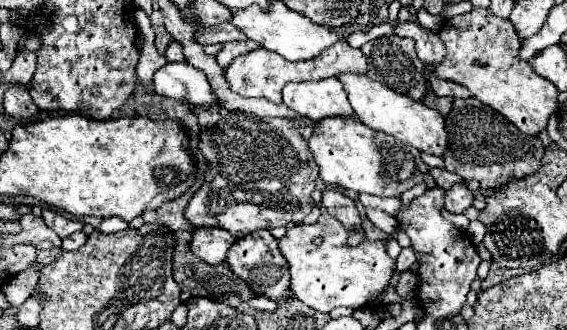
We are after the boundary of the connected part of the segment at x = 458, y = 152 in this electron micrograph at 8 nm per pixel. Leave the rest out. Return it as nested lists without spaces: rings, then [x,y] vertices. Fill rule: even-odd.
[[[474,97],[452,101],[452,109],[446,117],[446,133],[448,147],[442,155],[444,167],[450,173],[458,173],[462,179],[476,179],[480,189],[494,189],[510,179],[538,171],[544,155],[544,145],[538,137],[520,133],[506,117]]]

